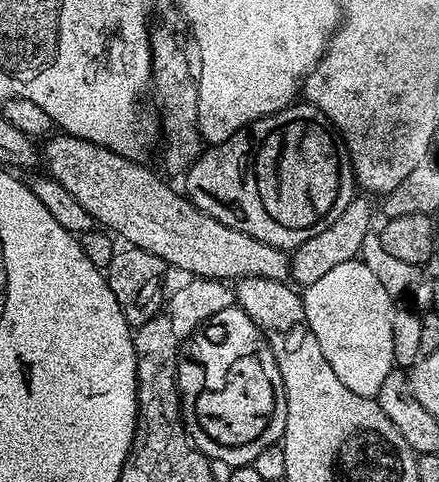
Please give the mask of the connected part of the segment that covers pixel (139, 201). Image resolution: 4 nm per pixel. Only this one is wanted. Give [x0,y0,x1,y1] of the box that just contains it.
[41,132,288,282]

